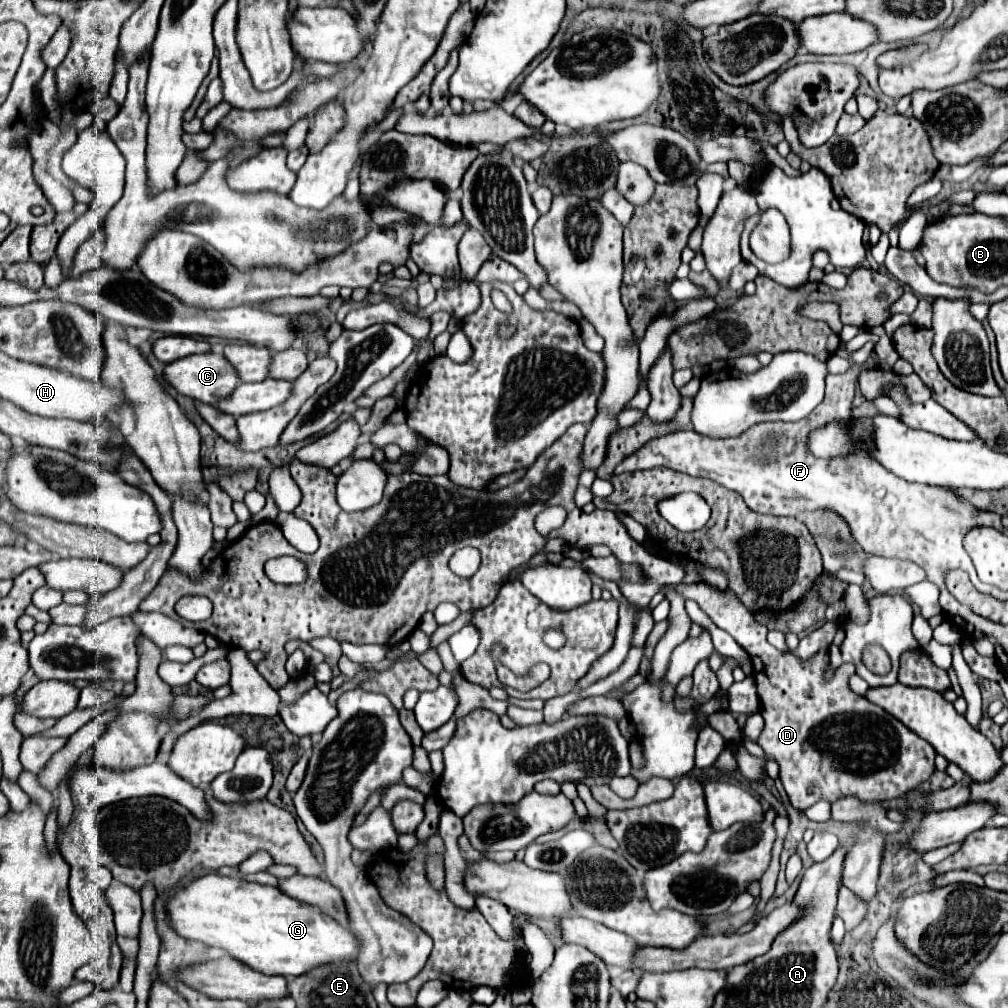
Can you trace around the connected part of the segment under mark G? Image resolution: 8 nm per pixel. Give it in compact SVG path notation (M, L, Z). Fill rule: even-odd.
M208 872L176 888L168 910L172 928L182 938L222 948L262 974L296 978L322 964L356 960L358 956L358 938L354 938L354 932L326 916L318 906L300 904L300 900L286 896L274 886L246 882L244 878Z

